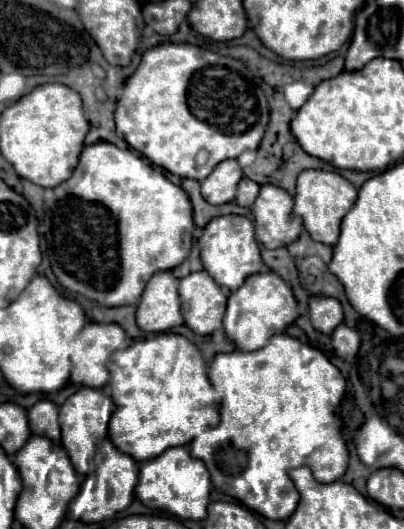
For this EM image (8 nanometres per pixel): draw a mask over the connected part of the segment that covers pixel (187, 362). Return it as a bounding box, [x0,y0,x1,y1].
[109,332,221,460]

